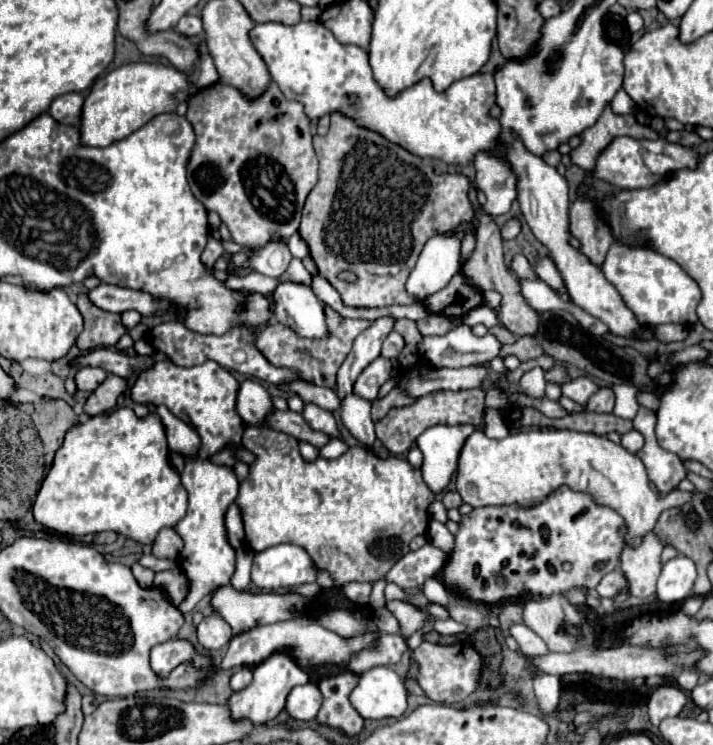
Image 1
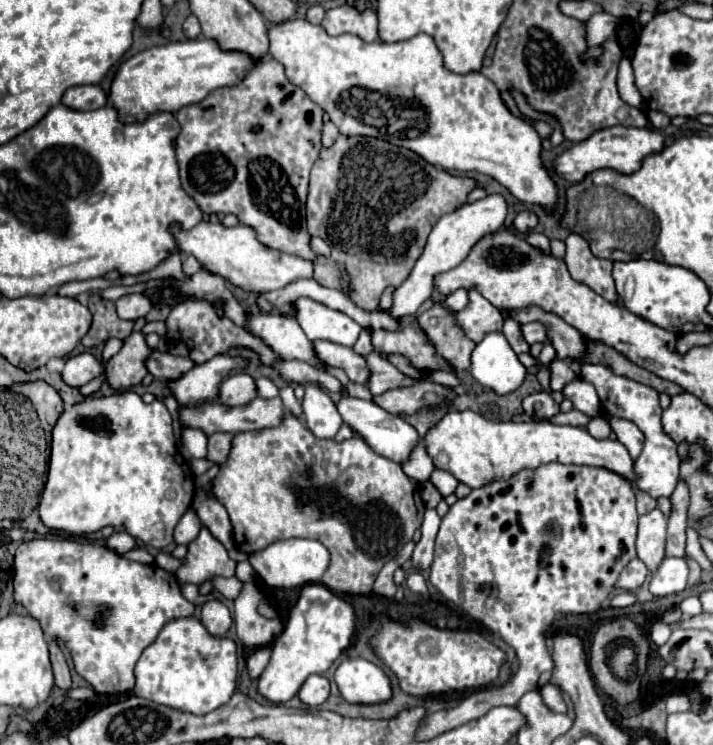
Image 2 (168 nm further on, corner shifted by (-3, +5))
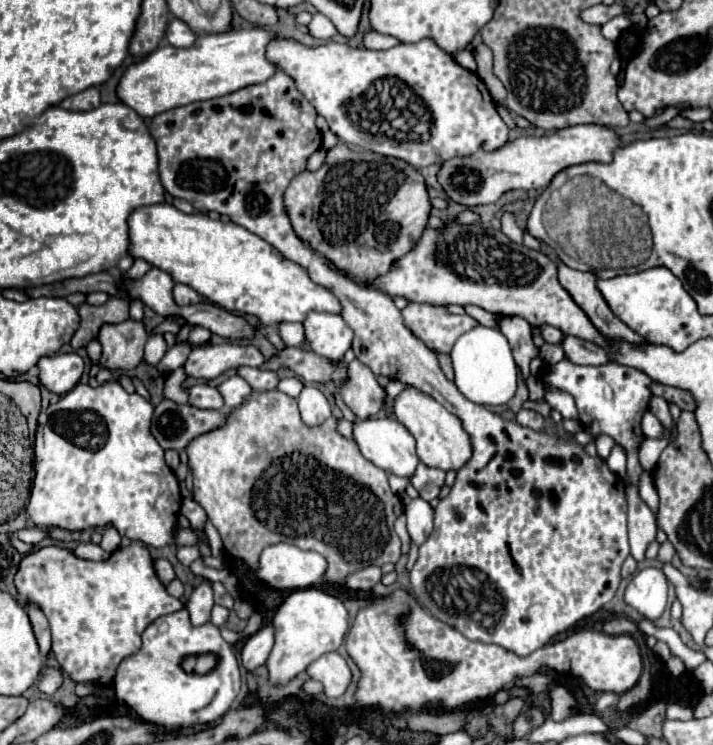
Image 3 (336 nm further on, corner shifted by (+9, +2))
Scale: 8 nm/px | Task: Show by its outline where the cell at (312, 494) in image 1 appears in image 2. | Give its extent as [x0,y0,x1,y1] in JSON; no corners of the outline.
[212,413,426,595]

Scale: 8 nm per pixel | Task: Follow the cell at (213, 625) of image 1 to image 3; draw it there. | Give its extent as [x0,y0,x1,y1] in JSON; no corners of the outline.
[186,580,214,626]

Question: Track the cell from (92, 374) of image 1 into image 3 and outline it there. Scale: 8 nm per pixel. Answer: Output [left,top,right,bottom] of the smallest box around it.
[36,352,84,396]

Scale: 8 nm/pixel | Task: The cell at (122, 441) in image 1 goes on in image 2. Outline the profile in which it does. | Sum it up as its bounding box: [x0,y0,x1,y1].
[40,391,194,549]

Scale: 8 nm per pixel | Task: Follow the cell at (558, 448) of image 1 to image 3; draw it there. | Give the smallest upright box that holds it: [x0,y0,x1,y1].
[394,386,472,470]

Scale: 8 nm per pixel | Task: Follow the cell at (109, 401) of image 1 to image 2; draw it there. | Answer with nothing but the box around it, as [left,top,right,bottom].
[106,333,150,391]

